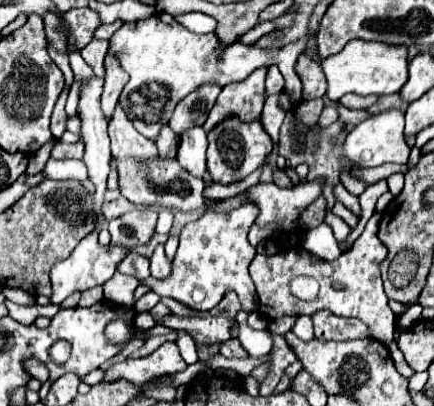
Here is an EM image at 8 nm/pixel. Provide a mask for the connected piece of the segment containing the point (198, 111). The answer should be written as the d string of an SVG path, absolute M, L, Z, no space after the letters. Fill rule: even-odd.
M205 84L199 90L185 96L177 104L177 108L169 120L169 128L177 136L181 136L181 132L187 132L189 128L203 126L203 122L211 110L215 98L219 96L219 92L221 92L221 88L217 84Z

